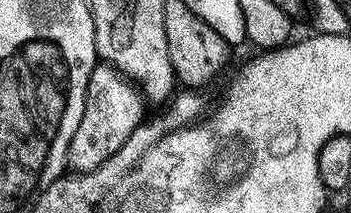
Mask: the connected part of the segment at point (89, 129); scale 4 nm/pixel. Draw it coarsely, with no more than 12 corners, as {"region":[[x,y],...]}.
{"region":[[112,66],[91,71],[68,167],[112,157],[145,116],[142,93]]}

